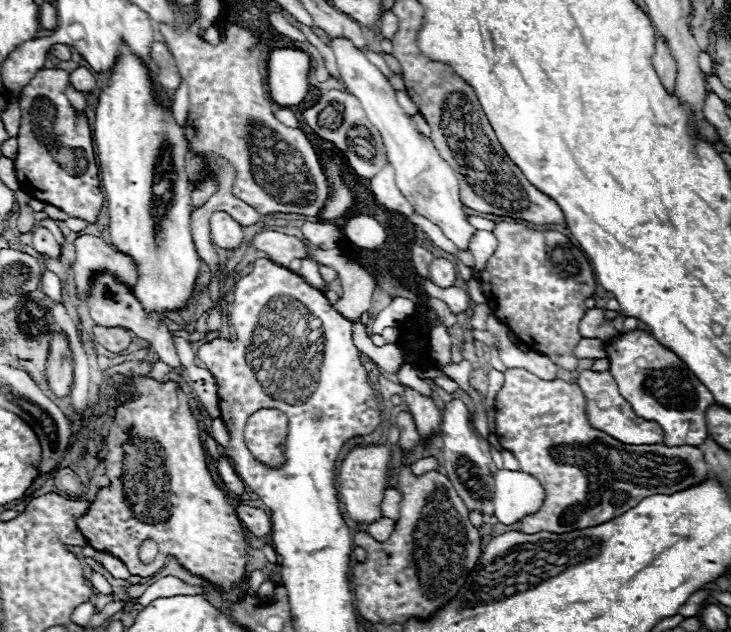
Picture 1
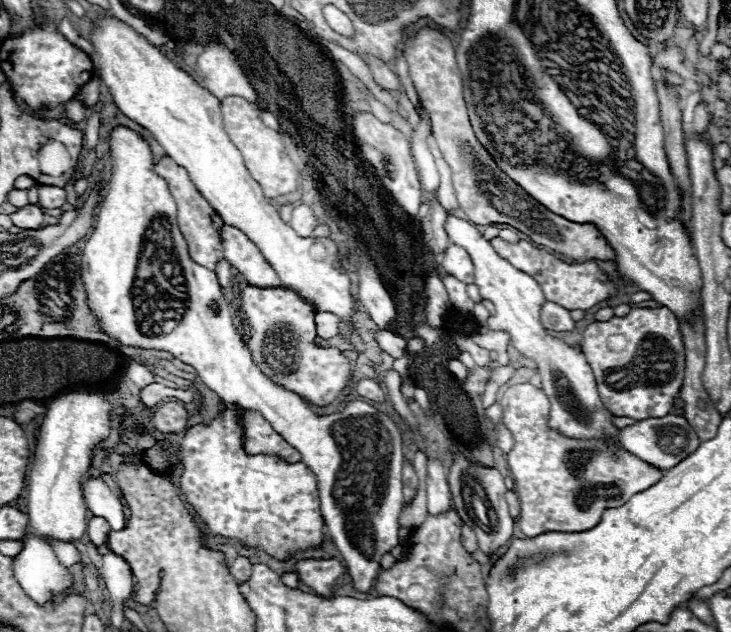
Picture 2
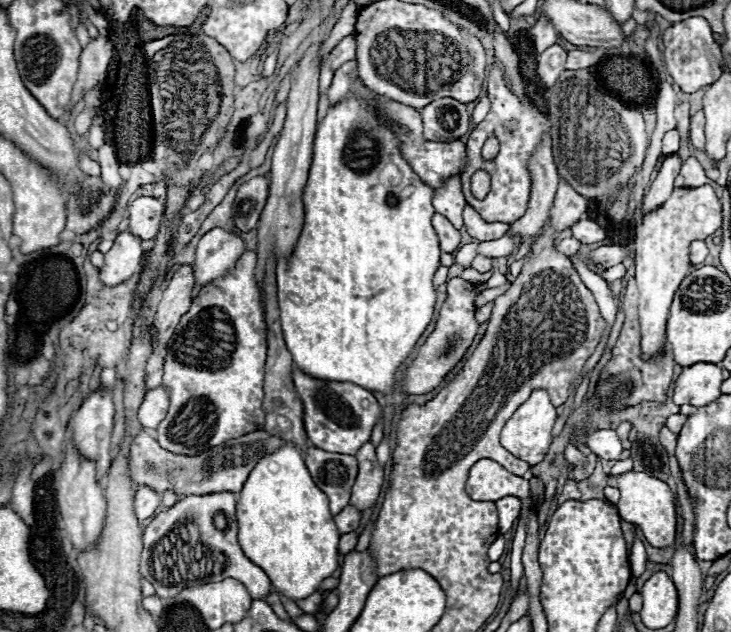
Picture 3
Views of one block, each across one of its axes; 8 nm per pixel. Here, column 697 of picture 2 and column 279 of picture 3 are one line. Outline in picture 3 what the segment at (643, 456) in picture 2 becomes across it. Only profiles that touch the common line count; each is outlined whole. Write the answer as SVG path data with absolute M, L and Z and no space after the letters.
M254 430L246 436L228 440L218 448L210 448L210 452L202 452L202 456L174 456L160 448L150 434L140 432L130 446L130 476L138 486L146 484L160 494L164 490L174 490L178 498L188 496L190 492L240 492L260 458L286 444L288 442L282 436L270 436L266 430Z

